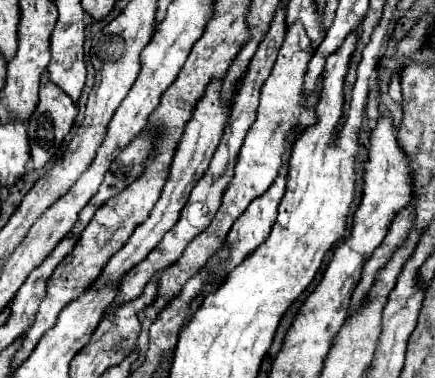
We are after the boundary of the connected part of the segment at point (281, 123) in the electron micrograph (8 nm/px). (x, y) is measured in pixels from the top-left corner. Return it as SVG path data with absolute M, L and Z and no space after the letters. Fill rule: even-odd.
M294 22L284 36L284 44L280 48L280 54L276 58L276 64L272 68L272 74L268 76L268 80L262 86L260 92L260 106L258 106L258 116L254 120L254 124L250 126L244 144L240 148L238 160L236 160L236 168L234 168L234 178L228 182L224 194L222 194L222 204L212 220L212 224L202 230L202 234L198 234L182 252L182 256L178 258L178 262L174 262L172 266L164 268L160 274L160 282L158 282L158 290L156 290L156 298L152 304L148 304L142 312L138 312L138 320L142 324L142 332L134 344L134 352L144 354L148 348L148 328L150 324L156 320L158 312L162 308L168 306L168 302L172 298L176 298L184 286L184 282L188 278L192 278L198 268L202 268L202 264L206 264L206 260L218 250L218 244L222 244L222 240L226 238L226 232L232 228L232 224L236 222L236 218L246 210L246 206L262 196L272 182L276 180L276 176L280 174L280 168L284 166L284 156L286 152L290 152L290 140L288 134L290 132L302 132L306 126L316 122L316 106L306 108L304 100L304 76L306 76L306 68L308 62L314 54L312 42L302 26L302 22Z

